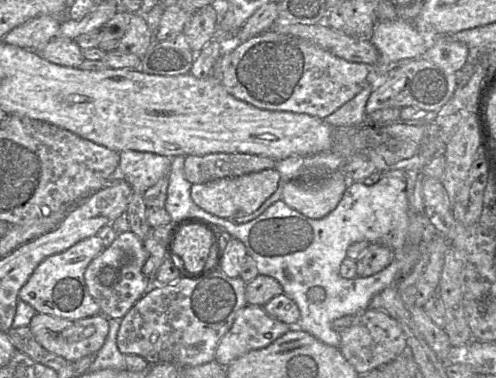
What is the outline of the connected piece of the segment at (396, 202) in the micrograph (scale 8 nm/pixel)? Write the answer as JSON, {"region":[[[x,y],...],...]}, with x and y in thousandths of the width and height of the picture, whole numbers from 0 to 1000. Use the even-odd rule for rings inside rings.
{"region":[[[363,410],[347,418],[339,460],[333,553],[347,593],[377,571],[405,574],[438,593],[442,606],[490,640],[500,677],[514,688],[522,725],[556,738],[567,751],[571,775],[599,804],[605,841],[595,865],[645,905],[683,921],[685,881],[671,873],[671,849],[694,836],[728,831],[744,817],[744,804],[758,778],[804,743],[800,683],[744,733],[696,738],[683,725],[683,712],[700,680],[700,656],[716,640],[772,646],[788,656],[798,675],[817,653],[829,561],[813,439],[774,455],[768,474],[752,489],[732,481],[704,484],[679,548],[651,577],[617,574],[565,526],[516,579],[480,593],[423,566],[391,537],[385,524],[387,484],[375,474],[371,455],[373,415]],[[633,759],[653,767],[655,788],[649,796],[631,799],[621,791],[621,770]]]}

